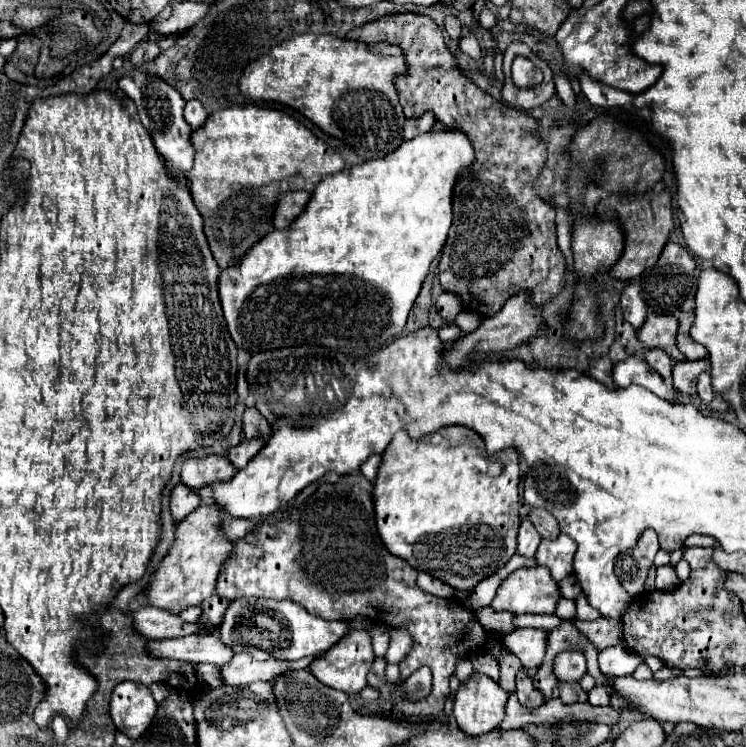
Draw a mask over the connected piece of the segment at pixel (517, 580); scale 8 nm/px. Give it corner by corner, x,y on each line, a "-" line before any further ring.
544,566
518,568
498,588
492,600
494,612
554,614
562,598
558,582

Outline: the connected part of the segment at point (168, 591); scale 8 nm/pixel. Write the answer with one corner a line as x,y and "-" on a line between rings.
200,506
176,524
174,544
162,558
160,566
150,578
148,588
144,590
152,606
172,614
180,614
188,606
200,606
202,600
206,600
206,596
214,594
218,572
232,552
232,542
220,534
218,522
220,516
218,512
214,512
214,508

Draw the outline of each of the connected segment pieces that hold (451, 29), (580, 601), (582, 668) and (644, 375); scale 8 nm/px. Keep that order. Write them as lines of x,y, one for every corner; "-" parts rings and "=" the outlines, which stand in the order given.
448,14
446,20
444,20
444,30
448,32
450,38
458,40
460,38
460,32
462,32
462,24
460,24
460,20
454,14
=
580,594
578,598
576,598
576,618
580,618
580,620
596,620
598,618
598,610
594,610
594,608
590,608
590,604
586,604
586,598
=
562,652
554,658
552,674
558,682
578,682
586,674
586,660
582,652
=
634,356
614,366
614,382
618,384
618,388
628,388
630,384
638,384
664,400
680,402
678,390
672,384
666,384
662,376
658,376
658,372
654,372
644,360
638,360

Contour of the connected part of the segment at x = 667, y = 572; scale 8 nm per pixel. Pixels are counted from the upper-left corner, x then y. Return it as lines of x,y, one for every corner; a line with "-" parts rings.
662,566
656,572
656,588
661,591
672,591
680,584
674,566

